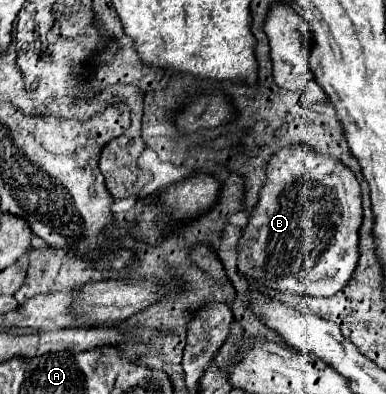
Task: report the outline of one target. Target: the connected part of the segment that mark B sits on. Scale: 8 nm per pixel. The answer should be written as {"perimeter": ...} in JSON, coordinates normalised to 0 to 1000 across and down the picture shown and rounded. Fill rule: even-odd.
{"perimeter":[[[795,368],[733,373],[692,419],[692,459],[671,490],[666,530],[619,612],[614,688],[640,708],[671,708],[681,723],[749,739],[759,749],[852,754],[873,744],[925,678],[925,586],[935,571],[935,485],[915,434],[852,393],[826,393]]]}

